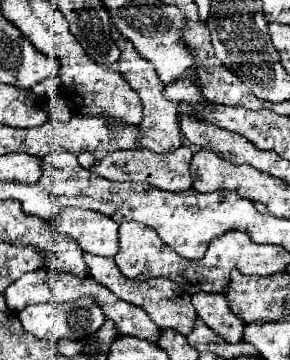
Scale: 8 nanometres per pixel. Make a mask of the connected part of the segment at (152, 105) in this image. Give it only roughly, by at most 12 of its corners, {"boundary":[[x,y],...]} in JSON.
{"boundary":[[112,24],[120,72],[144,106],[140,148],[182,146],[176,104],[164,82]]}

